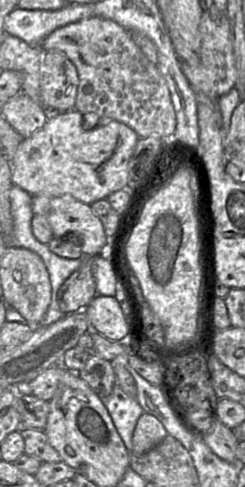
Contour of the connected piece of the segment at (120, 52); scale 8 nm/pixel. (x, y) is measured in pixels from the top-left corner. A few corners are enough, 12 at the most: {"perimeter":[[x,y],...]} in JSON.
{"perimeter":[[115,21],[59,27],[75,109],[139,138],[171,137],[176,115],[156,64]]}

